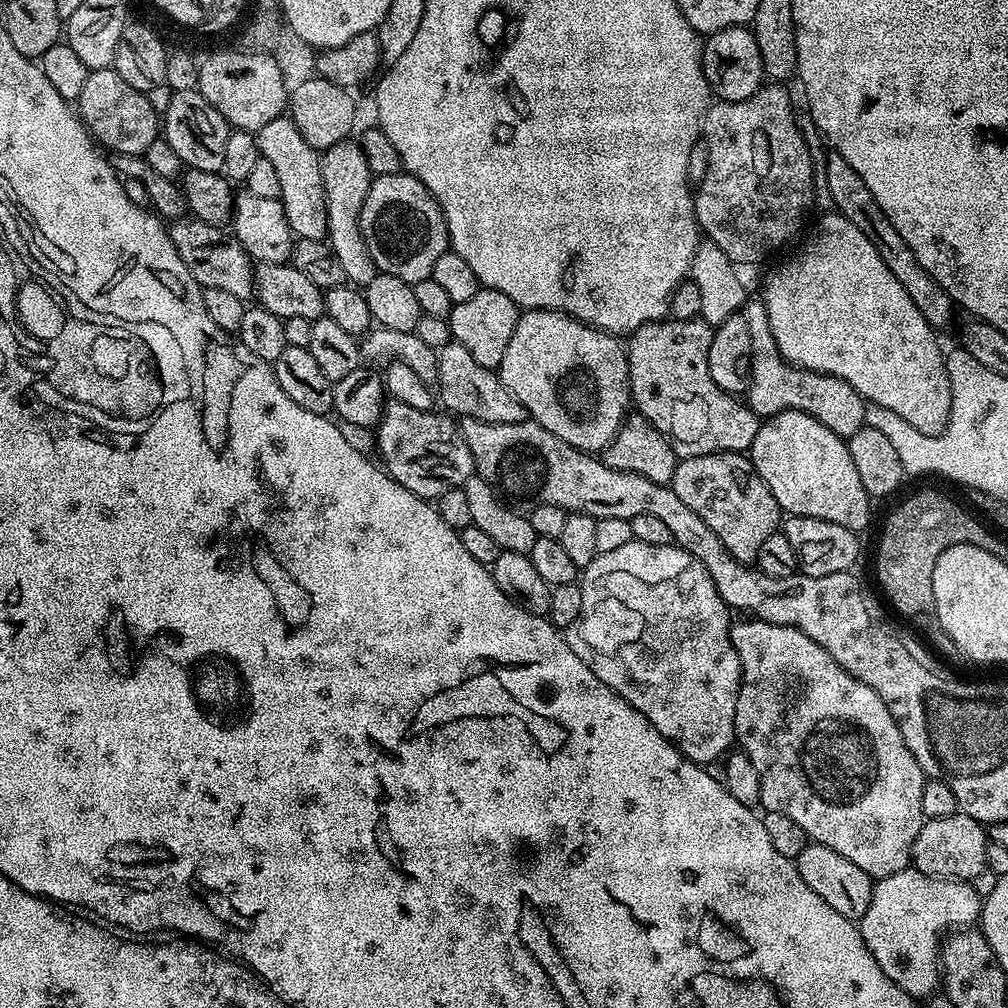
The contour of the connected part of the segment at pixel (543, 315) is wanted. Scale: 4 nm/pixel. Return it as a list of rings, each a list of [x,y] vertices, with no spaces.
[[[530,308],[521,311],[518,326],[514,326],[514,334],[506,346],[506,354],[500,363],[498,375],[506,386],[506,390],[510,390],[510,394],[514,394],[514,398],[518,398],[518,402],[522,402],[522,406],[528,412],[529,417],[546,430],[550,430],[550,434],[554,434],[554,438],[562,438],[562,442],[566,442],[583,452],[600,454],[610,446],[610,442],[618,434],[621,426],[624,425],[630,412],[632,398],[632,388],[628,384],[628,354],[625,345],[621,341],[619,344],[616,340],[619,339],[613,333],[602,332],[599,328],[591,328],[590,325],[582,323],[581,320],[575,320],[573,316],[568,316],[564,312],[555,312],[545,308]]]

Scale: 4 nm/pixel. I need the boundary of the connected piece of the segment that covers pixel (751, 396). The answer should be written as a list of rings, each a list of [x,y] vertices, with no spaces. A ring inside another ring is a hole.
[[[749,299],[742,308],[742,315],[746,318],[746,326],[750,326],[752,347],[752,380],[748,383],[746,403],[757,416],[767,418],[786,410],[798,410],[818,418],[826,430],[834,430],[834,434],[845,438],[865,427],[866,401],[856,393],[854,386],[850,386],[850,382],[842,382],[842,378],[824,376],[805,368],[795,368],[784,361],[774,342],[763,299]]]

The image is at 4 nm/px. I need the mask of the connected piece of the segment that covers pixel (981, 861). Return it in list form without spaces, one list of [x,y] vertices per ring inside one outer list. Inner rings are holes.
[[[955,812],[950,818],[925,820],[918,838],[914,838],[912,847],[912,864],[922,874],[936,876],[940,880],[963,880],[971,882],[988,866],[986,850],[990,841],[985,825],[965,812]]]

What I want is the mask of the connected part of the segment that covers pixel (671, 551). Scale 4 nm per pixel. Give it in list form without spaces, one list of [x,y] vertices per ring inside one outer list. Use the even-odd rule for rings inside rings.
[[[632,539],[618,550],[599,553],[590,566],[582,569],[578,583],[582,590],[582,611],[566,630],[570,650],[574,650],[574,654],[578,654],[578,658],[582,658],[582,662],[586,662],[586,666],[590,666],[590,670],[610,686],[610,690],[617,692],[627,704],[638,710],[638,714],[647,718],[658,734],[675,744],[683,756],[701,766],[711,765],[711,760],[718,759],[720,755],[723,757],[736,740],[732,700],[738,702],[740,693],[740,681],[736,678],[740,659],[738,654],[732,656],[734,646],[728,648],[732,641],[730,629],[724,632],[724,613],[730,610],[729,606],[722,602],[722,594],[718,594],[718,586],[714,586],[714,578],[710,578],[706,566],[702,566],[694,554],[676,547],[675,543],[650,546]],[[654,564],[658,568],[662,568],[662,564],[678,568],[674,572],[660,572],[660,576],[670,576],[666,580],[676,580],[676,584],[696,584],[692,588],[698,592],[698,606],[686,604],[682,610],[682,606],[676,608],[676,604],[672,604],[670,612],[678,610],[678,616],[674,614],[674,618],[668,618],[668,624],[660,624],[664,620],[656,618],[658,630],[642,632],[642,638],[638,634],[610,636],[612,630],[600,628],[600,618],[592,618],[594,614],[590,610],[594,608],[594,602],[608,596],[622,596],[618,588],[620,574],[614,572],[622,572],[622,576],[632,578],[628,584],[636,586],[636,570],[652,570]],[[634,640],[646,640],[652,644],[652,648],[656,648],[656,656],[652,654],[652,660],[646,660],[646,664],[628,664],[632,660],[628,660],[624,652],[632,652]]]

